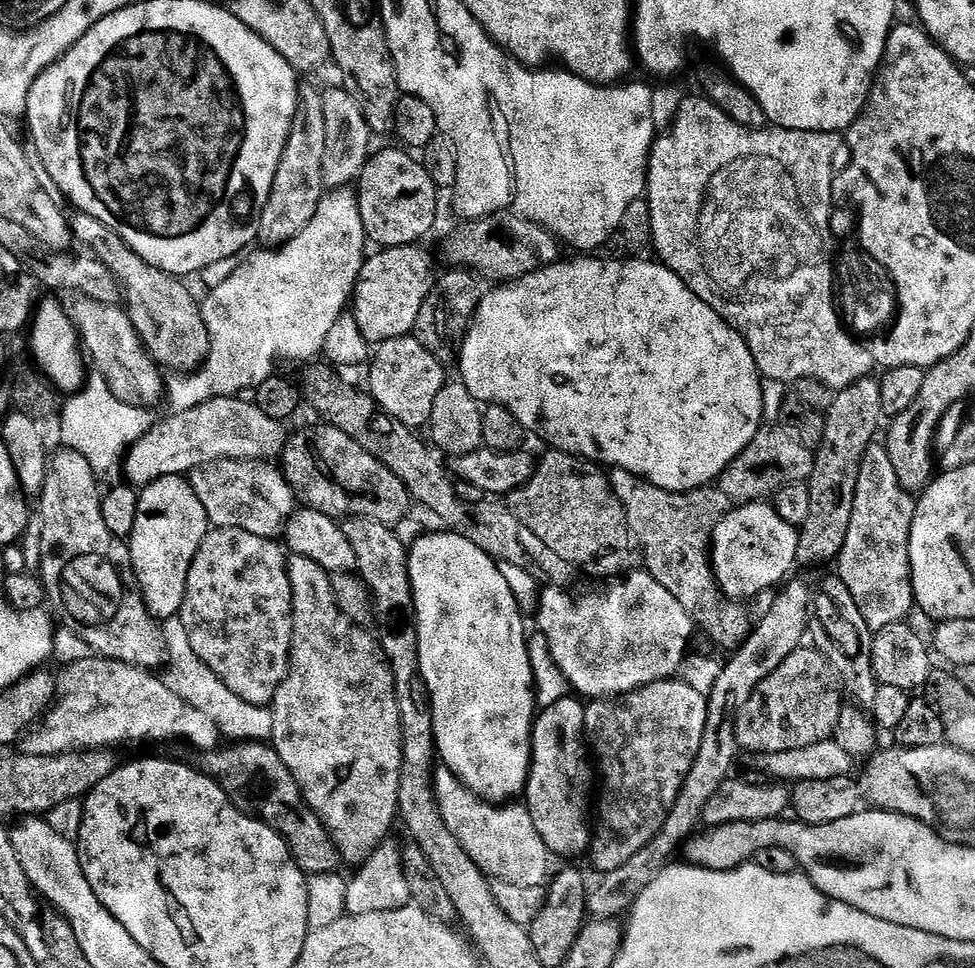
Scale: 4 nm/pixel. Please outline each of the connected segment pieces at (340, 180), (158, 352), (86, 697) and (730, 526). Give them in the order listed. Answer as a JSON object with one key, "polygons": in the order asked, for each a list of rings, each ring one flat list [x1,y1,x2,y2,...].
{"polygons":[[[332,88,322,98,322,131,325,146,322,152,323,182,330,190,345,189,359,181,372,149,370,138,372,131,364,118,357,97,342,88]],[[76,212,71,217,70,230,71,226,77,242,85,244,88,247,85,249,105,264,110,274,114,274,120,284,130,322,156,364,176,372,199,368,208,356,210,334,206,330,201,301,192,297,191,290,184,285,187,283,179,276,171,276,169,272,150,266,150,262,146,262,125,240,114,234,114,230,98,222,98,218]],[[103,658,69,664,59,673,58,695,39,728,37,736,23,741,29,756,108,750,123,740,189,740,203,750,216,750,222,744,220,727,170,690,161,677,146,668]],[[748,502,743,506,736,506,729,511,728,515,724,516,715,526,718,529,718,538,712,538,712,543,710,545,710,550,718,550,718,556,720,556,720,548,724,548,724,554,726,554,726,578,728,580,740,580,740,584,738,584,738,588,740,588,740,594,742,594,742,602,748,602,753,599,753,596,760,596,763,594,767,588,772,588,775,584,777,586,783,585,785,581,789,579,790,574,788,571,791,570,795,564,798,564,798,546,800,545,800,533,797,531,795,527,792,527,787,524,787,522,783,521,782,518,779,517,779,514,776,513,773,505,768,502]]]}

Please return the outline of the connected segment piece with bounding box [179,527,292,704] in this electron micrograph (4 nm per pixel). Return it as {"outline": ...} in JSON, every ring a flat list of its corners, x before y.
{"outline":[[213,527,190,566,184,604,180,607,179,617,185,623,194,653,214,672,221,684,251,704,258,704,258,688,254,690,250,686,250,690,246,690,248,686,236,686,232,668,228,668,228,638,226,632,220,636,220,626,224,612,228,612,230,606,278,606,278,612,292,610,286,552,278,545,276,540,258,538,258,534,246,534,245,530]]}

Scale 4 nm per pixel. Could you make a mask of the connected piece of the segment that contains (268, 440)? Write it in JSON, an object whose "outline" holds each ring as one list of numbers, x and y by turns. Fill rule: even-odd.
{"outline":[[216,396,207,400,205,404,199,404,193,408,177,411,176,416,169,420,155,423,148,429,143,438,136,441,126,453,122,469,128,475,127,483,132,486,143,486,153,484,158,478,167,476,184,476,196,467,204,463,212,463,215,460,262,460,272,462,275,458,283,457,284,447,288,445,290,435,289,429,283,420,275,420,264,414,259,406,248,398,237,398,234,396]]}

